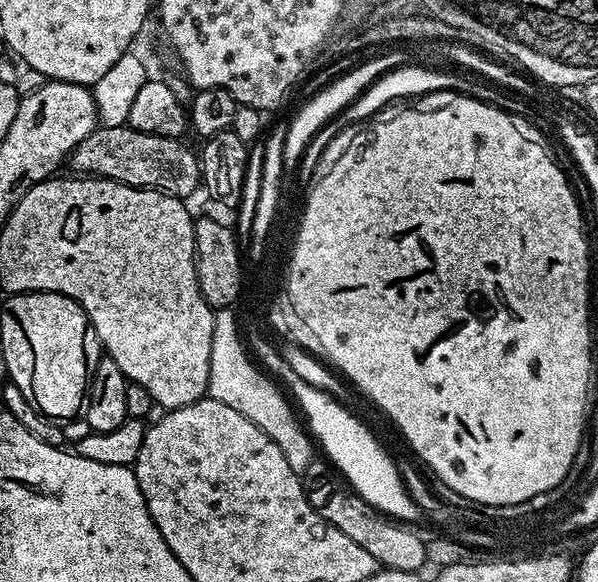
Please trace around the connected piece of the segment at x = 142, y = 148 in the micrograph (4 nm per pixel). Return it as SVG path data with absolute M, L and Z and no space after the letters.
M99 125L96 126L93 133L89 133L89 137L85 137L85 141L81 141L81 145L77 145L77 149L73 149L69 167L75 170L72 172L78 173L83 177L112 179L130 187L144 187L150 191L160 191L166 195L172 195L187 201L190 200L190 195L197 189L199 191L201 187L200 156L195 151L191 152L183 142L182 138L161 137L153 133L138 131L137 128L130 125L121 127Z

